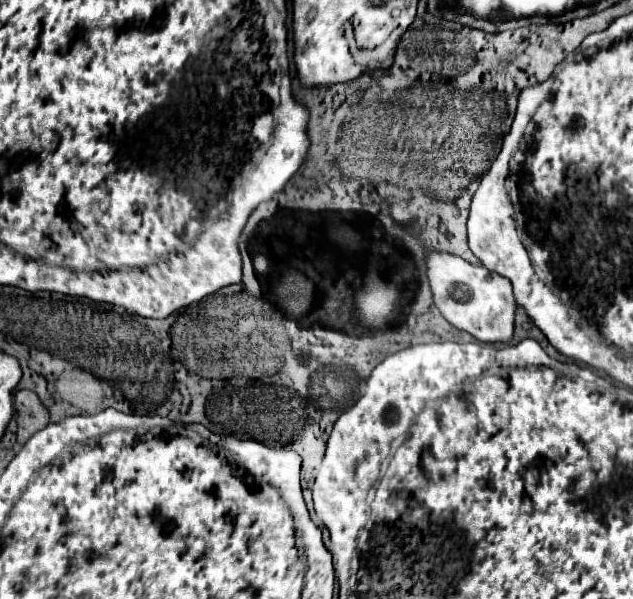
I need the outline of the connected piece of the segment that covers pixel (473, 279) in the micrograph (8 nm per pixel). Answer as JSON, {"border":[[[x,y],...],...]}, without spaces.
{"border":[[[428,251],[424,263],[434,305],[450,325],[474,335],[484,343],[500,343],[512,339],[516,303],[512,297],[512,285],[506,277],[444,251]]]}

